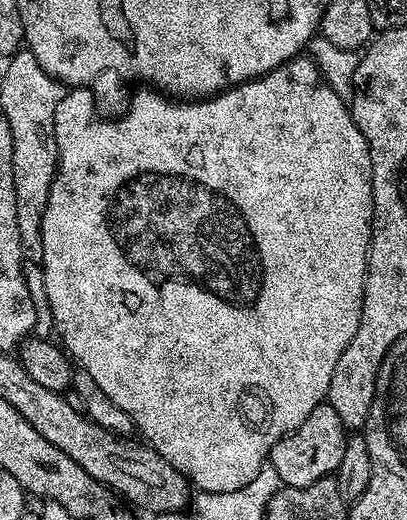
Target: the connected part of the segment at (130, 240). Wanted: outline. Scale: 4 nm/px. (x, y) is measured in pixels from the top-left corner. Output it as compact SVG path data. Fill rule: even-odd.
M299 55L273 69L264 77L255 77L253 81L245 81L243 85L233 85L213 97L201 99L171 99L150 87L142 87L130 101L130 110L119 121L101 121L94 114L96 98L90 89L71 88L63 92L60 103L56 107L54 120L54 138L58 148L58 174L54 177L52 191L48 195L48 207L44 211L42 224L42 285L46 288L46 301L50 304L50 317L62 336L61 344L67 354L104 390L104 395L120 407L120 411L128 411L134 420L134 428L143 433L145 444L156 450L161 457L168 459L176 471L185 475L195 490L212 493L237 491L247 487L255 479L262 465L267 464L272 447L285 433L296 431L318 405L323 404L330 396L332 371L336 371L336 363L340 363L340 355L344 355L344 347L352 343L352 335L356 335L356 327L362 318L362 300L366 286L366 258L370 255L370 228L374 225L374 192L372 191L372 159L370 144L364 139L360 127L356 127L350 106L336 95L332 87L325 81L315 60L306 55Z

